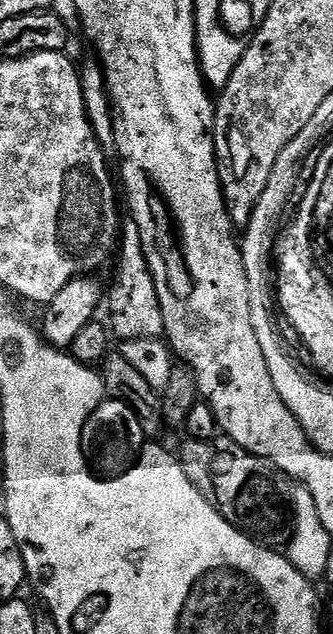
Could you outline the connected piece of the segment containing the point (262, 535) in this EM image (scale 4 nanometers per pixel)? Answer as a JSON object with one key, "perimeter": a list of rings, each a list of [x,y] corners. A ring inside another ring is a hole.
{"perimeter":[[[220,438],[187,440],[181,447],[181,455],[179,454],[181,468],[187,473],[191,485],[195,485],[201,496],[231,525],[244,531],[250,539],[257,540],[263,547],[285,549],[289,546],[294,532],[291,491],[285,476],[266,459],[243,449],[234,439]]]}

